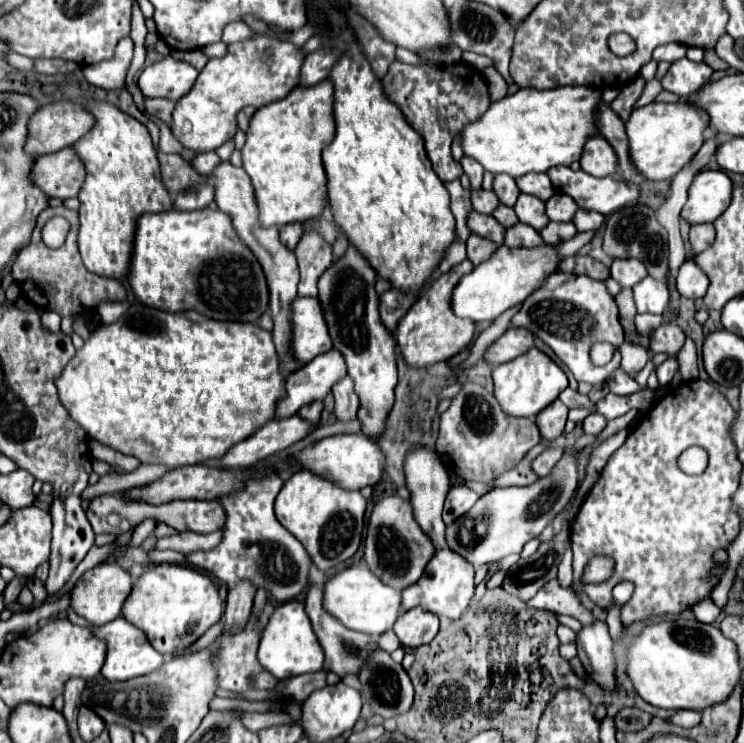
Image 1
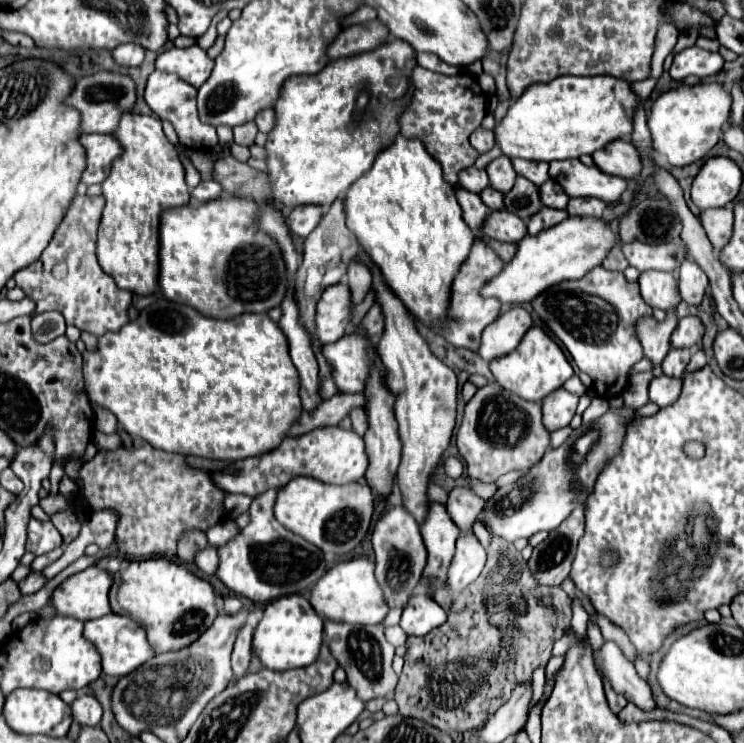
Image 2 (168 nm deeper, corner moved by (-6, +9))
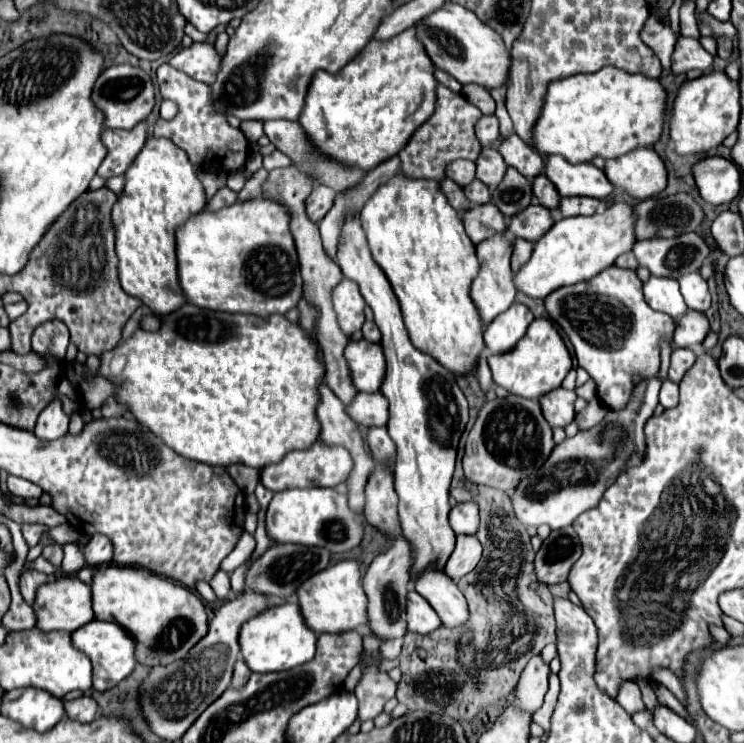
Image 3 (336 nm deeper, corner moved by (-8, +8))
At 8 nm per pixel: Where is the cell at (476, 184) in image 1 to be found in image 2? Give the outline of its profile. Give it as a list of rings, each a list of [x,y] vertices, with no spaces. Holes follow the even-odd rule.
[[[477,128],[477,130],[471,134],[471,144],[473,144],[473,148],[477,148],[477,152],[479,152],[479,154],[489,152],[489,150],[495,146],[495,136],[493,136],[493,130]]]

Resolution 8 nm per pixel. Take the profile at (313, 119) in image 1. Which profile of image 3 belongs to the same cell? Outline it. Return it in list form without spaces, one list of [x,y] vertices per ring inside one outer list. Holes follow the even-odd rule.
[[[411,27],[393,37],[393,41],[385,41],[385,45],[369,41],[335,75],[317,71],[309,83],[299,125],[321,155],[343,167],[375,169],[379,163],[395,157],[413,131],[433,115],[435,87],[433,61],[417,45]]]

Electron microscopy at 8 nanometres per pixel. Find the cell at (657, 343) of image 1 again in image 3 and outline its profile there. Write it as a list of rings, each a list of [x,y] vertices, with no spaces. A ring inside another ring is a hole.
[[[687,311],[677,321],[677,329],[673,333],[673,345],[699,349],[703,339],[707,337],[707,333],[709,333],[707,317],[703,313],[697,313],[697,311]]]

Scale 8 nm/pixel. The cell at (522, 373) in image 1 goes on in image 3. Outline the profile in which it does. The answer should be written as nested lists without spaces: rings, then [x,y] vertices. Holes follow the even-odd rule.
[[[535,319],[533,325],[529,325],[529,333],[525,333],[525,337],[517,343],[517,349],[511,349],[509,353],[501,355],[489,355],[487,361],[495,385],[527,399],[539,399],[545,393],[561,387],[563,379],[571,371],[569,351],[549,319]]]

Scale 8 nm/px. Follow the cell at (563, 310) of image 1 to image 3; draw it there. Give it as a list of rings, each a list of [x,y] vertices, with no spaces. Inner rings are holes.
[[[609,267],[597,275],[597,293],[595,293],[595,281],[583,281],[569,287],[561,287],[553,291],[549,297],[545,297],[545,309],[549,317],[565,331],[569,337],[579,367],[583,367],[591,379],[597,383],[597,397],[609,407],[609,409],[621,409],[625,401],[629,401],[633,391],[633,373],[639,373],[641,377],[651,377],[659,371],[659,341],[661,337],[673,337],[675,323],[669,315],[653,311],[645,299],[643,299],[643,283],[631,269],[619,269]]]

